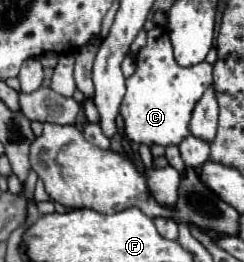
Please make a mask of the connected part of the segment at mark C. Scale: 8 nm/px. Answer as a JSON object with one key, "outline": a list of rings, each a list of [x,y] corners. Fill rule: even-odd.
{"outline":[[[154,26],[148,32],[146,46],[134,56],[136,72],[126,78],[126,96],[120,106],[120,116],[126,124],[126,138],[134,144],[180,144],[188,134],[188,122],[194,104],[200,100],[204,90],[212,86],[212,66],[200,62],[190,68],[176,64],[172,56],[172,44],[164,26]]]}

